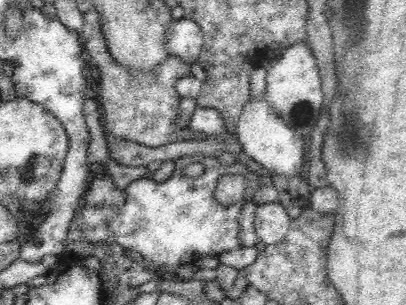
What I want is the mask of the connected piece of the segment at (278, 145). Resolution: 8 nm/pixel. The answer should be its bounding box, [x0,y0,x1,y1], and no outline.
[234,97,304,177]

